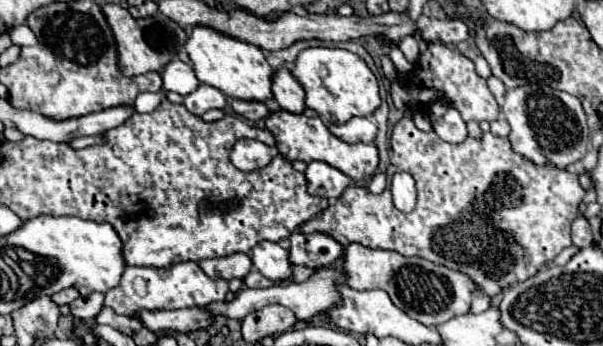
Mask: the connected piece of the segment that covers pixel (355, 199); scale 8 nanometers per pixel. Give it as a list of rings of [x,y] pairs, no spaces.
[[[403,117],[395,127],[393,127],[393,133],[391,133],[391,165],[387,167],[387,183],[391,185],[391,177],[397,173],[397,171],[409,171],[409,175],[415,179],[417,183],[417,207],[415,211],[411,213],[401,213],[393,207],[393,201],[391,201],[391,189],[387,185],[387,189],[379,195],[373,195],[369,193],[365,187],[359,187],[359,185],[351,185],[343,191],[343,195],[333,203],[329,205],[323,213],[319,213],[319,217],[313,217],[311,221],[307,221],[303,227],[299,227],[301,233],[313,233],[313,231],[319,231],[319,233],[325,233],[325,235],[331,235],[337,243],[341,245],[349,245],[349,243],[361,243],[369,249],[389,249],[389,251],[397,251],[405,257],[423,257],[423,259],[429,259],[429,261],[435,261],[437,265],[447,265],[449,269],[463,269],[463,273],[471,275],[473,281],[479,281],[479,293],[485,293],[485,295],[499,295],[499,291],[503,291],[505,287],[513,285],[513,283],[519,283],[519,281],[525,281],[529,279],[531,275],[535,275],[541,265],[545,261],[551,261],[553,257],[557,257],[565,247],[571,245],[571,223],[577,219],[579,215],[579,203],[585,195],[585,189],[579,185],[579,179],[577,175],[573,173],[567,173],[555,165],[535,165],[531,163],[529,159],[521,157],[519,153],[515,153],[511,149],[511,143],[507,137],[495,137],[491,133],[483,133],[483,139],[481,141],[475,141],[473,137],[467,137],[465,143],[459,143],[459,145],[453,145],[453,143],[445,143],[441,139],[437,139],[437,133],[431,131],[431,133],[425,133],[425,131],[419,131],[413,123],[411,117]]]

